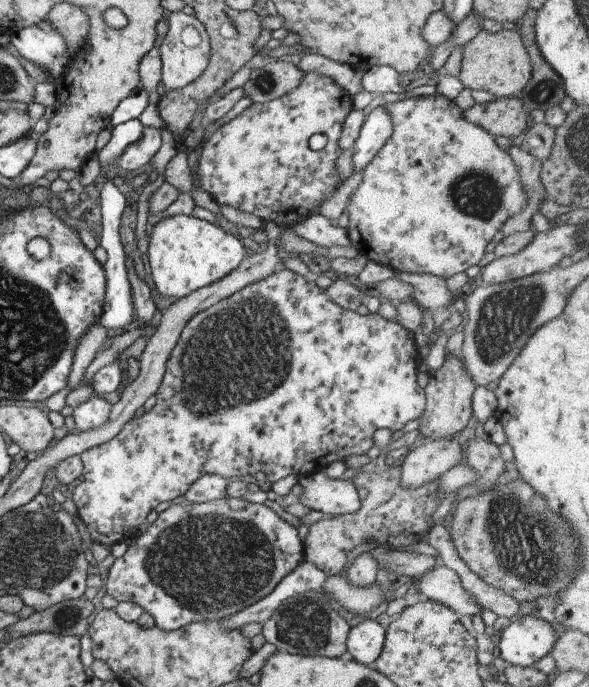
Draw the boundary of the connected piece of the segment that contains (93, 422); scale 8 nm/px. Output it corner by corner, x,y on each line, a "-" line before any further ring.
92,388
92,396
72,409
73,426
78,432
88,431
105,424
110,413
110,406
101,400
101,396

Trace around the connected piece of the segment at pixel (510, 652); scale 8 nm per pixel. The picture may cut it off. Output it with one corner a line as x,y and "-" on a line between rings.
522,615
501,631
500,657
513,666
531,667
552,649
557,632
550,622
532,615

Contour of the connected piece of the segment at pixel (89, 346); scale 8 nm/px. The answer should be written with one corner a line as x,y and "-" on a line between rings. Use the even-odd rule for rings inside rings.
93,322
83,334
79,334
77,344
72,352
71,364
67,374
67,386
73,390
78,386
88,364
95,357
95,353
101,346
106,336
106,328
98,322

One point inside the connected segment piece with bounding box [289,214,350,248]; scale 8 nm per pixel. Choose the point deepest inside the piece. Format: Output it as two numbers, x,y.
317,229

